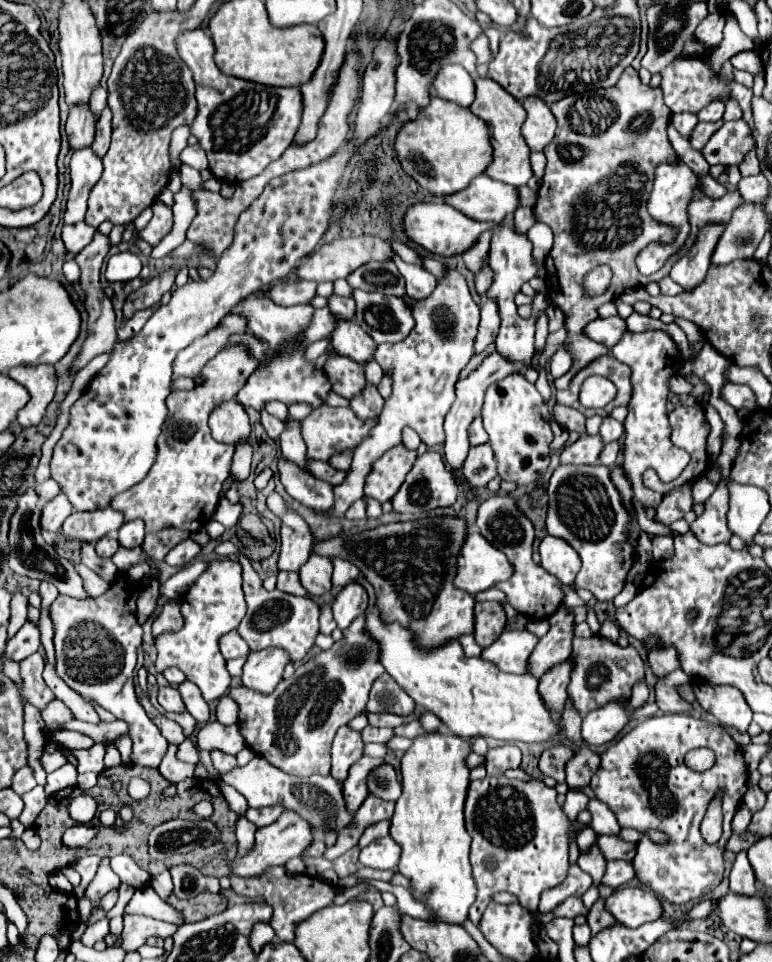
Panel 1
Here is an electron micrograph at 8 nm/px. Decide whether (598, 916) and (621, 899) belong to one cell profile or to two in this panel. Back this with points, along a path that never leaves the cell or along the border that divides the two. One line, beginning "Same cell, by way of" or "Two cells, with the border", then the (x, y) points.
Two cells, with the border (605, 899), (606, 910), (608, 910), (608, 912), (610, 912), (610, 914), (614, 916), (614, 918), (617, 920), (617, 923)

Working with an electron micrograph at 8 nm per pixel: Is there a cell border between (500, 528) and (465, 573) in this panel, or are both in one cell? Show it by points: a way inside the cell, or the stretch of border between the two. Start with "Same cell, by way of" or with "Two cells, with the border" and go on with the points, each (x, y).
Two cells, with the border (476, 528), (494, 548), (498, 548), (500, 552), (506, 555), (508, 562), (513, 568), (512, 575), (507, 580), (497, 583), (495, 587)

